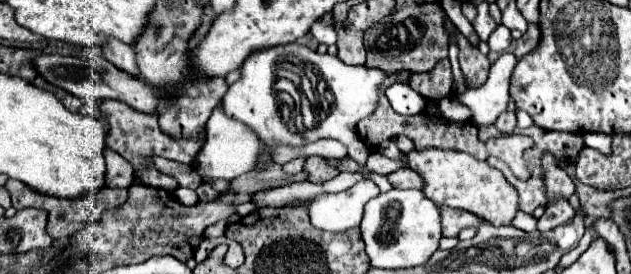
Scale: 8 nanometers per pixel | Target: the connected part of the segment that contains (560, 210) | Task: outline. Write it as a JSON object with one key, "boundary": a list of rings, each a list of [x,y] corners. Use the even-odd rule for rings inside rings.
{"boundary":[[[557,200],[555,204],[547,206],[545,208],[545,214],[539,218],[539,230],[545,232],[545,230],[553,230],[555,226],[559,224],[567,224],[575,218],[575,210],[569,206],[567,200]]]}

